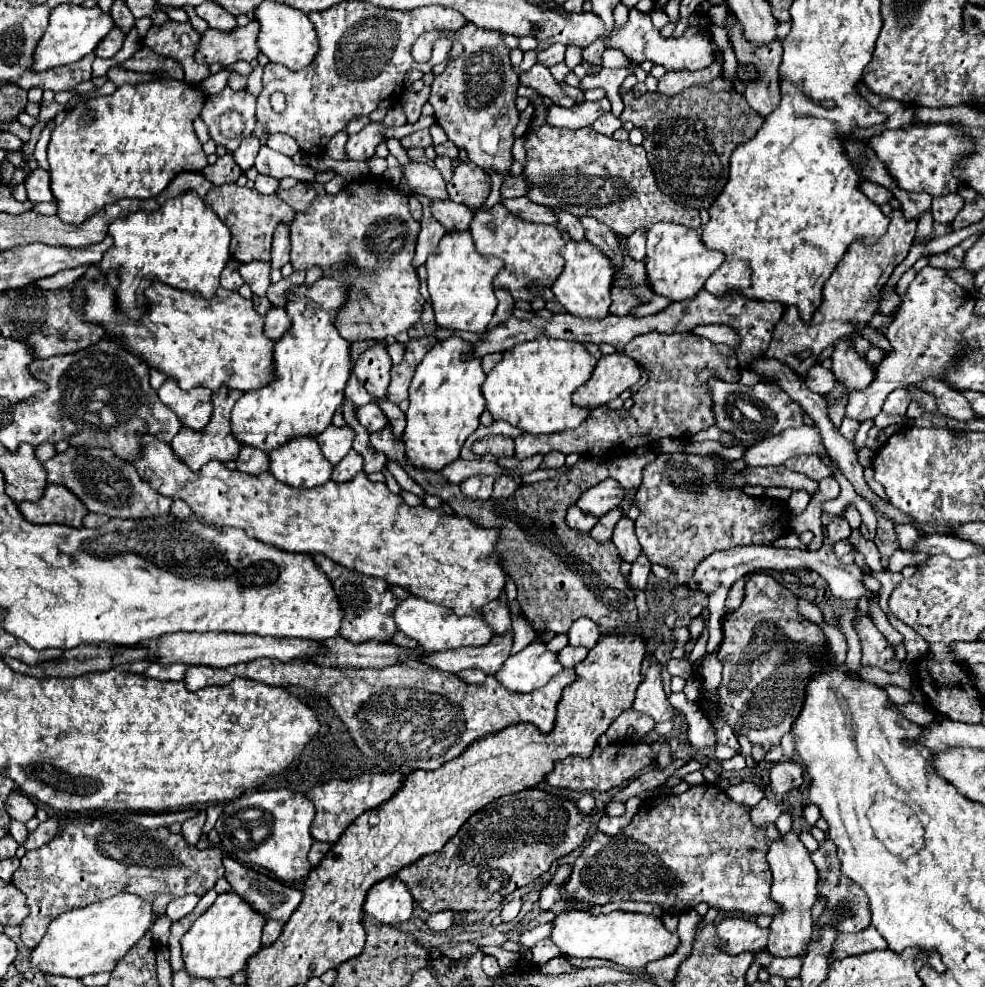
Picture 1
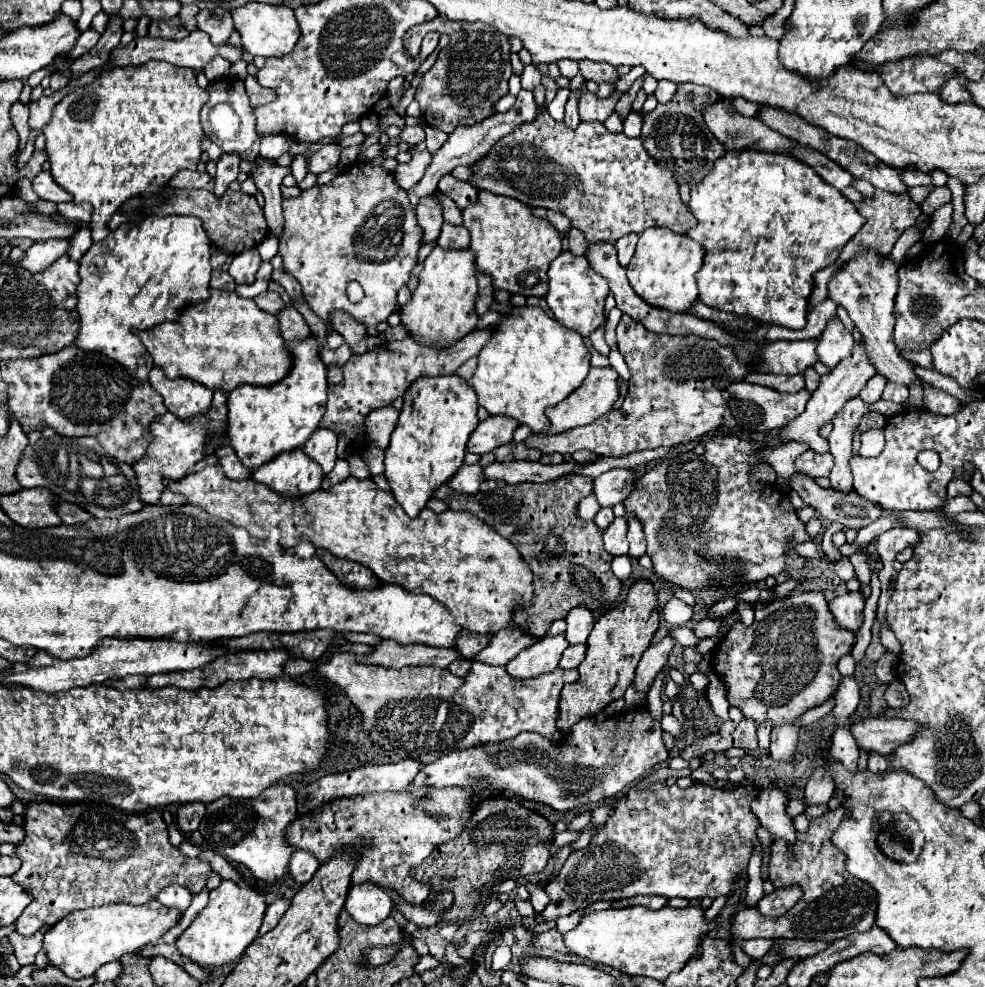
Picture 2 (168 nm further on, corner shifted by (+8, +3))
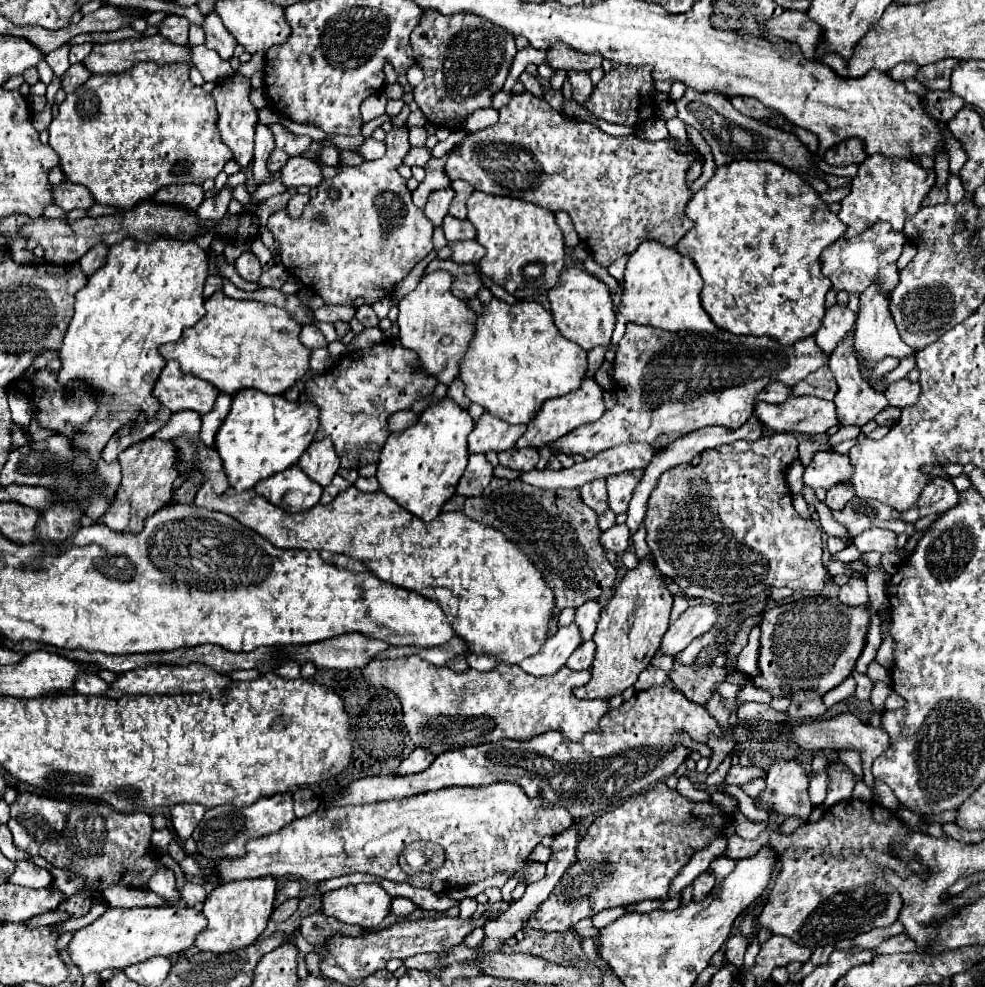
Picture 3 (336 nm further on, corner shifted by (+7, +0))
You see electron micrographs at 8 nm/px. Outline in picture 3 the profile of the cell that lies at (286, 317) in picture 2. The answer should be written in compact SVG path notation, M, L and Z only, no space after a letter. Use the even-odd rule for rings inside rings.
M312 323L302 325L298 337L300 337L300 343L304 343L304 347L308 347L308 349L316 349L316 347L326 347L328 345L326 339L324 339L324 335Z

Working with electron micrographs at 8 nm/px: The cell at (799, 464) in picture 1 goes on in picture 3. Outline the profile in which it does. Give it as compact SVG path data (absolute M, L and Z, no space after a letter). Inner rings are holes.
M818 451L814 453L810 465L804 471L804 483L812 489L824 487L830 489L836 483L848 481L852 475L852 465L848 455L840 455L834 451Z

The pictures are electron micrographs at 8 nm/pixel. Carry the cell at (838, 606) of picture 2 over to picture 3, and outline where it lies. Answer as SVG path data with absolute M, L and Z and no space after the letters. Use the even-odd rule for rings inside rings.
M864 577L850 579L850 581L840 589L838 599L840 599L840 603L844 603L844 605L848 605L848 607L866 605L866 603L868 603L868 593L866 593L866 581L864 581Z

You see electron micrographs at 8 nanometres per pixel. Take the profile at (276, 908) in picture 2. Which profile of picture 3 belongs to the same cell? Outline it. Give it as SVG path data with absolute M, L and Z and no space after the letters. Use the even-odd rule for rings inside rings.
M294 897L294 899L286 899L284 903L280 903L280 905L274 909L274 913L270 915L270 919L272 919L272 921L286 921L296 909L298 909L298 899L296 899L296 897Z

